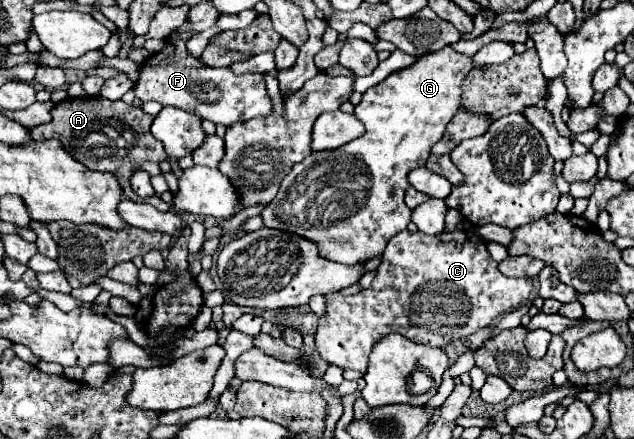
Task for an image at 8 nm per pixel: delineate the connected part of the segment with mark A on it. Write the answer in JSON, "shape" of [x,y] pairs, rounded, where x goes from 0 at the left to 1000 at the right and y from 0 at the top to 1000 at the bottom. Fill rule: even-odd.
{"shape":[[[159,216],[153,221],[128,221],[128,226],[103,226],[90,235],[80,253],[84,271],[77,280],[58,285],[46,294],[49,317],[90,317],[103,335],[103,344],[118,358],[125,371],[140,380],[144,390],[159,390],[159,394],[175,394],[185,403],[188,421],[194,426],[194,444],[211,460],[232,460],[251,481],[262,483],[270,476],[268,467],[254,451],[222,453],[203,421],[203,408],[216,380],[216,371],[226,367],[244,367],[251,371],[254,362],[263,362],[263,349],[257,344],[257,326],[251,326],[235,289],[244,267],[232,262],[222,244],[200,239],[194,230],[169,230]]]}

